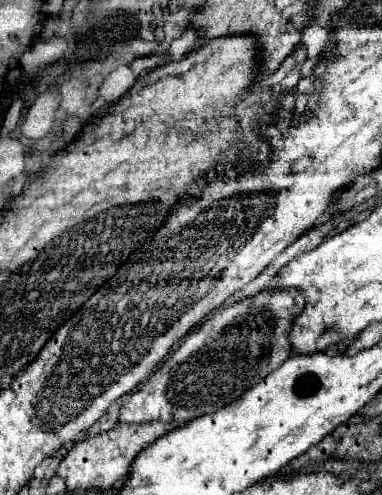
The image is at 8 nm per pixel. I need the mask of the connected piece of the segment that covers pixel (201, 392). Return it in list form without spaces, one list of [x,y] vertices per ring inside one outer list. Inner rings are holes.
[[[267,287],[257,291],[255,295],[247,295],[239,303],[221,307],[217,313],[209,315],[197,329],[193,329],[169,355],[169,359],[149,377],[143,387],[131,393],[121,407],[121,423],[151,423],[151,421],[179,421],[187,423],[207,413],[215,413],[217,409],[239,399],[247,389],[261,383],[271,371],[283,365],[291,355],[289,333],[293,327],[293,319],[301,315],[305,309],[305,297],[297,287]]]

